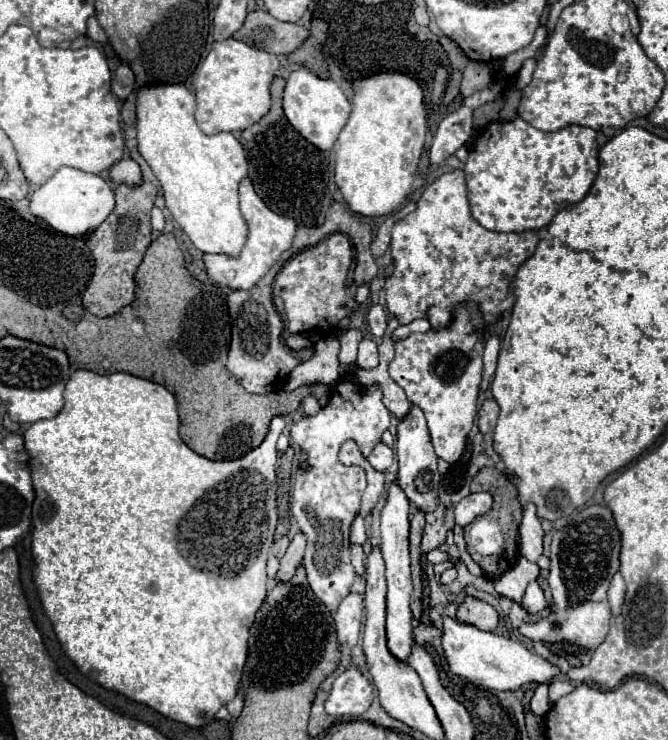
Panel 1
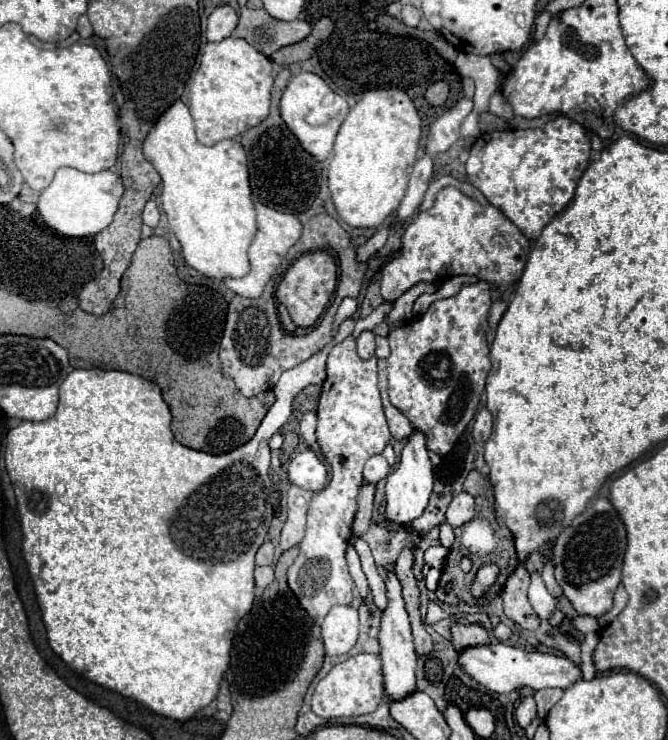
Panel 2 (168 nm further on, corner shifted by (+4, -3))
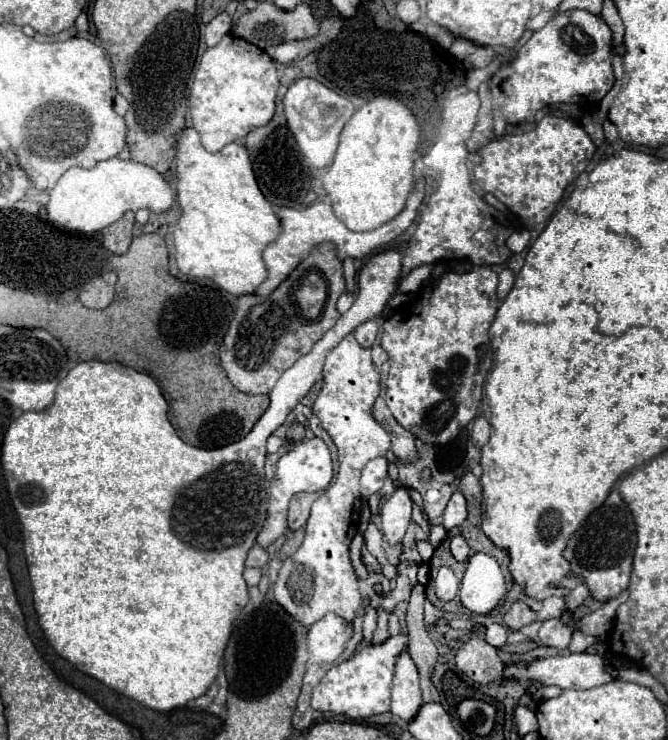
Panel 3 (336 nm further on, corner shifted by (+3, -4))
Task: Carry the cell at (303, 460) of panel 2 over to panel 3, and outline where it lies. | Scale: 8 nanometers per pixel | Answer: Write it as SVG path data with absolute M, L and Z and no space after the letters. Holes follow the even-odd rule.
M319 437L305 439L305 441L297 443L285 455L281 455L279 461L277 461L275 477L269 483L267 519L263 523L263 529L257 535L257 545L261 545L263 549L267 549L271 543L275 543L281 535L285 535L289 531L289 525L287 525L287 507L289 507L289 499L295 493L307 491L307 489L325 489L331 483L331 477L333 477L331 453L329 453L327 445L323 443L323 439L319 439Z

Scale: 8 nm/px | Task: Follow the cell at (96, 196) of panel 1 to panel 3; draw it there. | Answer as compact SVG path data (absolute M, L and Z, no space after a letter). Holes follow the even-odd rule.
M119 157L99 161L93 169L71 167L51 189L47 213L49 221L71 231L95 233L119 221L125 211L149 209L151 213L165 213L175 203L175 193L169 181L145 163L123 161Z

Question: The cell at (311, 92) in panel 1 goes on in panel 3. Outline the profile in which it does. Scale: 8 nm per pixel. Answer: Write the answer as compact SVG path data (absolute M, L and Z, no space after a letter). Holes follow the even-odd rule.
M297 79L287 95L283 97L285 105L285 117L289 123L289 129L295 135L295 141L299 145L301 155L307 159L311 167L327 167L335 159L337 143L339 143L339 133L345 127L345 123L351 119L355 113L355 107L349 99L337 95L329 87L321 85L315 79Z

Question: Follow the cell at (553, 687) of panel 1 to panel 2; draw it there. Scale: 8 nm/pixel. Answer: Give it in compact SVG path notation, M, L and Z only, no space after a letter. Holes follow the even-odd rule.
M544 688L544 690L534 692L536 704L538 704L538 716L546 718L548 712L550 712L550 708L562 698L562 694L564 694L562 688Z

